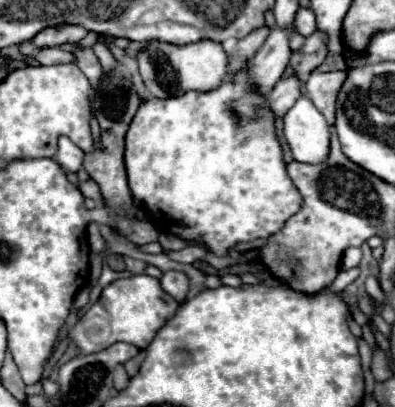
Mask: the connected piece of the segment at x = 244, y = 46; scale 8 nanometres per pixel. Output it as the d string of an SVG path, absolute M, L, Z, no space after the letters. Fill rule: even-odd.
M264 26L264 28L254 30L252 34L248 34L246 38L242 38L238 42L238 46L236 46L236 50L234 50L234 54L230 56L230 62L228 62L228 76L234 74L246 60L250 60L256 54L256 50L264 44L268 34L270 34L270 28Z

